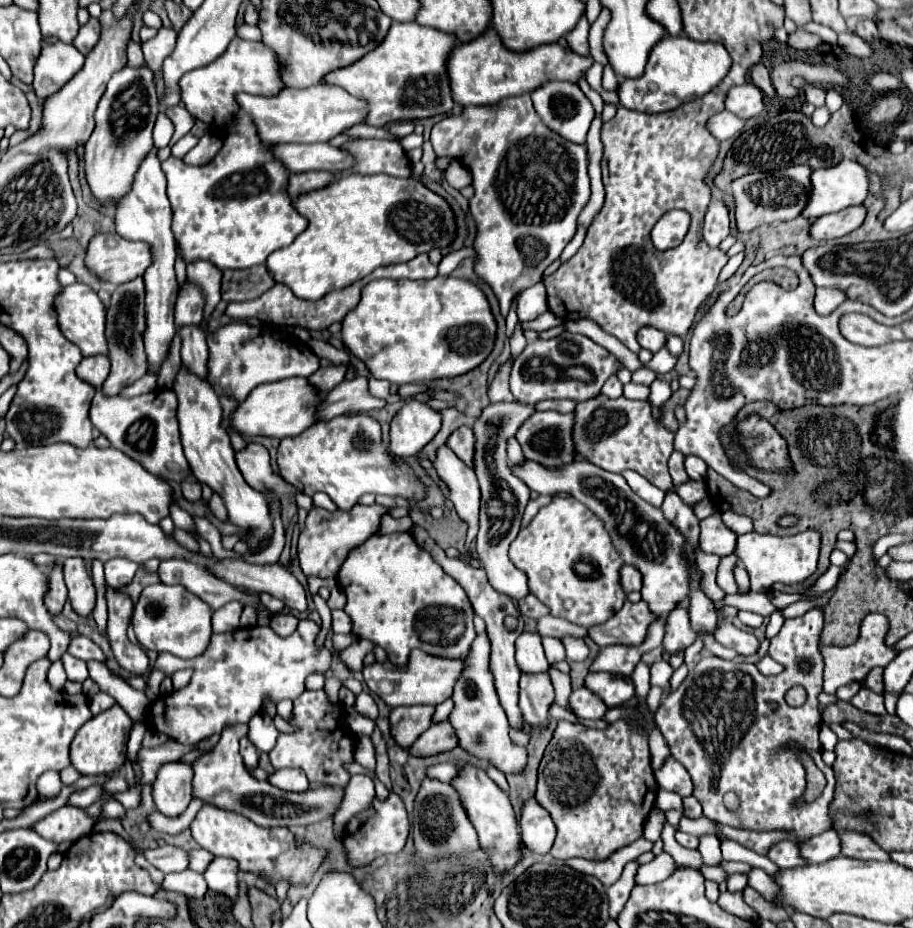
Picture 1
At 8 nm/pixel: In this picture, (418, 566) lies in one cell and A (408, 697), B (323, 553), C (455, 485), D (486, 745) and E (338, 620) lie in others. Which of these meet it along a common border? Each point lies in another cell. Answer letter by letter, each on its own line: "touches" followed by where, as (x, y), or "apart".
A: touches (423, 652)
B: touches (351, 549)
C: apart
D: touches (470, 646)
E: touches (349, 618)

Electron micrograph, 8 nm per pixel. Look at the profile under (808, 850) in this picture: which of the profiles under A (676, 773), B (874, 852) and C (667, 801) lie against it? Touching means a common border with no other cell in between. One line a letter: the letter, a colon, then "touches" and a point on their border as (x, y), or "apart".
A: apart
B: touches (840, 843)
C: apart

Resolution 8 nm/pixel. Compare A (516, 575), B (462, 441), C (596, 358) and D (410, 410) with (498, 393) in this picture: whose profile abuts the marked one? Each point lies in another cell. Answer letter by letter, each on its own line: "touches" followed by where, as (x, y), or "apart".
A: touches (502, 401)
B: apart
C: touches (508, 381)
D: apart

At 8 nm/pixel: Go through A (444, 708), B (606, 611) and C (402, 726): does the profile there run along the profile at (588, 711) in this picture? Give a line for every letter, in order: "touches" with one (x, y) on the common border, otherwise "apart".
A: apart
B: apart
C: apart

